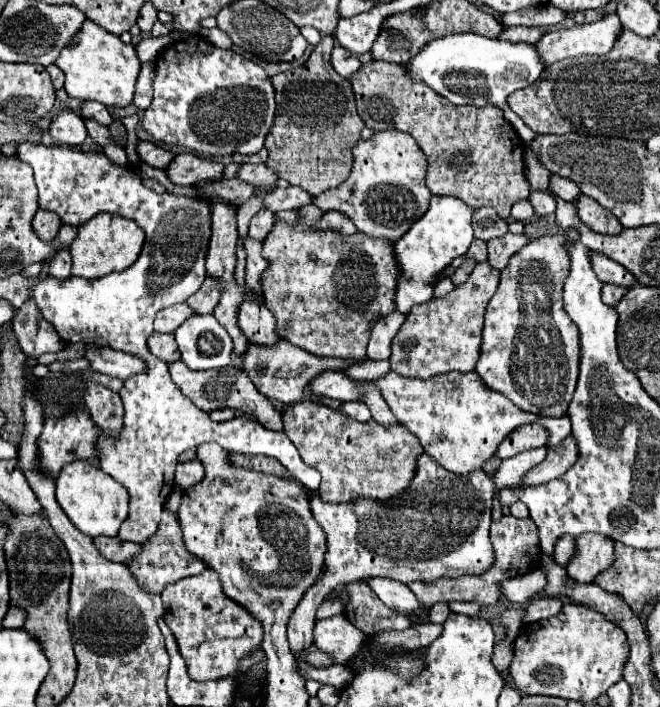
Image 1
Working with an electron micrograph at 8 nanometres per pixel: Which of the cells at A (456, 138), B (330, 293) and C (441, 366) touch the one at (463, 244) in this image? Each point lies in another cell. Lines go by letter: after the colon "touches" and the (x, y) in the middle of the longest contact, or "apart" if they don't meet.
A: touches (457, 197)
B: touches (401, 274)
C: touches (418, 304)

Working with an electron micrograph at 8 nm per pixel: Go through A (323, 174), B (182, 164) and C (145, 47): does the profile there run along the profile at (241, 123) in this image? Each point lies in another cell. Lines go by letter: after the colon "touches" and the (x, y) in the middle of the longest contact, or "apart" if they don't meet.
A: touches (275, 111)
B: touches (198, 154)
C: touches (162, 51)

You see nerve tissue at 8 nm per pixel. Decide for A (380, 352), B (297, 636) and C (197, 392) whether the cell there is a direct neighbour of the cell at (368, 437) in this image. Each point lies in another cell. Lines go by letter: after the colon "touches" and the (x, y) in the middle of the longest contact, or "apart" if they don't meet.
A: apart
B: touches (372, 499)
C: touches (282, 421)

